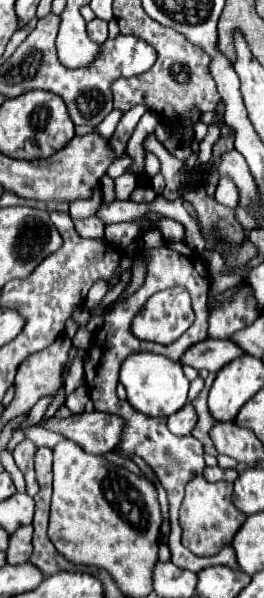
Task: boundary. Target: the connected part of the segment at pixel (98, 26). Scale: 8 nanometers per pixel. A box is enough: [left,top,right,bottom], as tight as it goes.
[87,18,107,44]

